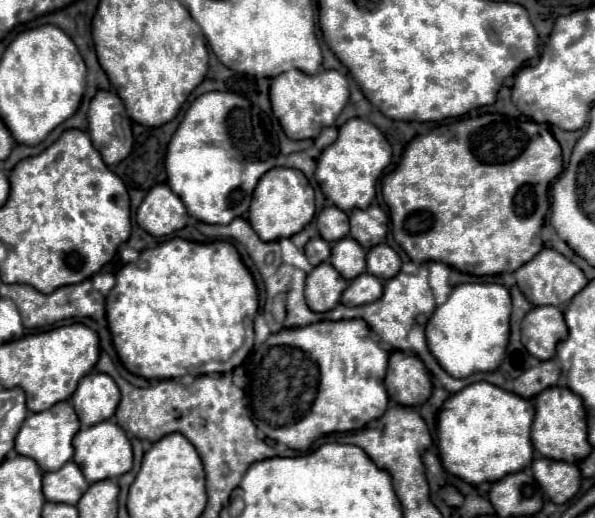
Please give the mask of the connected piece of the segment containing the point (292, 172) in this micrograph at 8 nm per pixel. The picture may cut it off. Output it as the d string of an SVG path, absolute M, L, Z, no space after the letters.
M274 167L270 169L254 189L254 199L248 211L248 223L258 231L262 241L276 241L284 237L292 237L302 231L314 217L314 189L308 179L298 169Z

